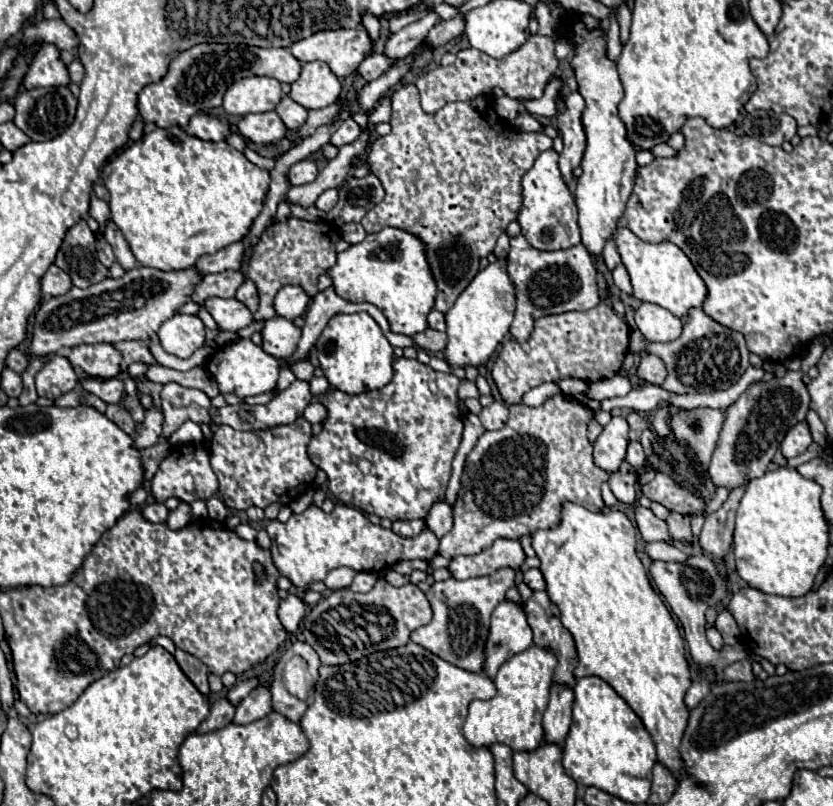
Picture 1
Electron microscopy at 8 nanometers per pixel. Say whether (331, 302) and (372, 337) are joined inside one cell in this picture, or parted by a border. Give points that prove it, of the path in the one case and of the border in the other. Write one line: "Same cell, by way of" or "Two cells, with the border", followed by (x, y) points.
Two cells, with the border (313, 347), (318, 337), (322, 334), (324, 327), (326, 327), (328, 321), (334, 315), (365, 311), (380, 325), (386, 339), (393, 345), (393, 348)

